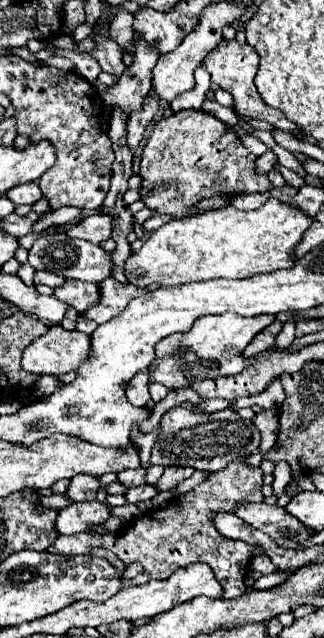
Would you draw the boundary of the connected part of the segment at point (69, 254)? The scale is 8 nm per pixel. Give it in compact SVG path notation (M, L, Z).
M66 233L40 237L28 251L28 263L38 271L50 271L56 275L64 275L66 279L80 279L86 283L100 283L112 277L116 269L116 263L112 261L110 251L102 249L100 245L90 245L88 241L70 239Z

